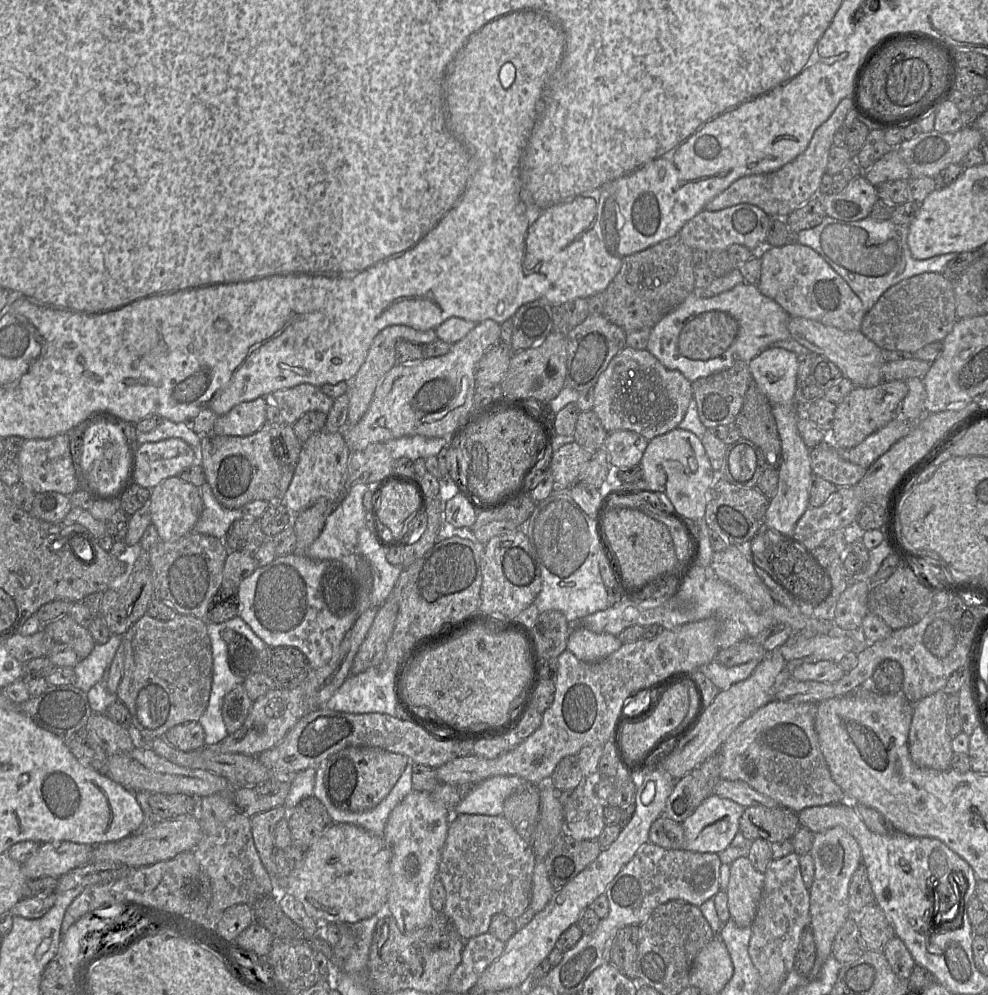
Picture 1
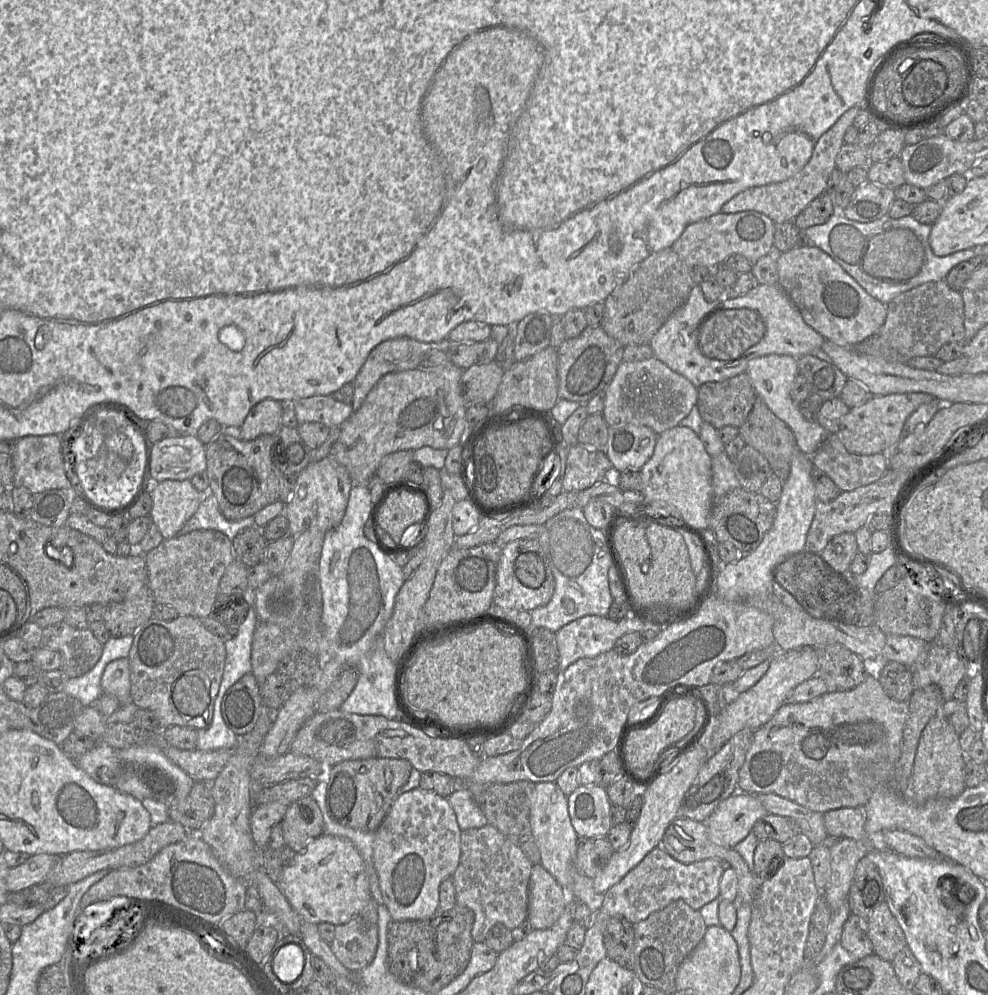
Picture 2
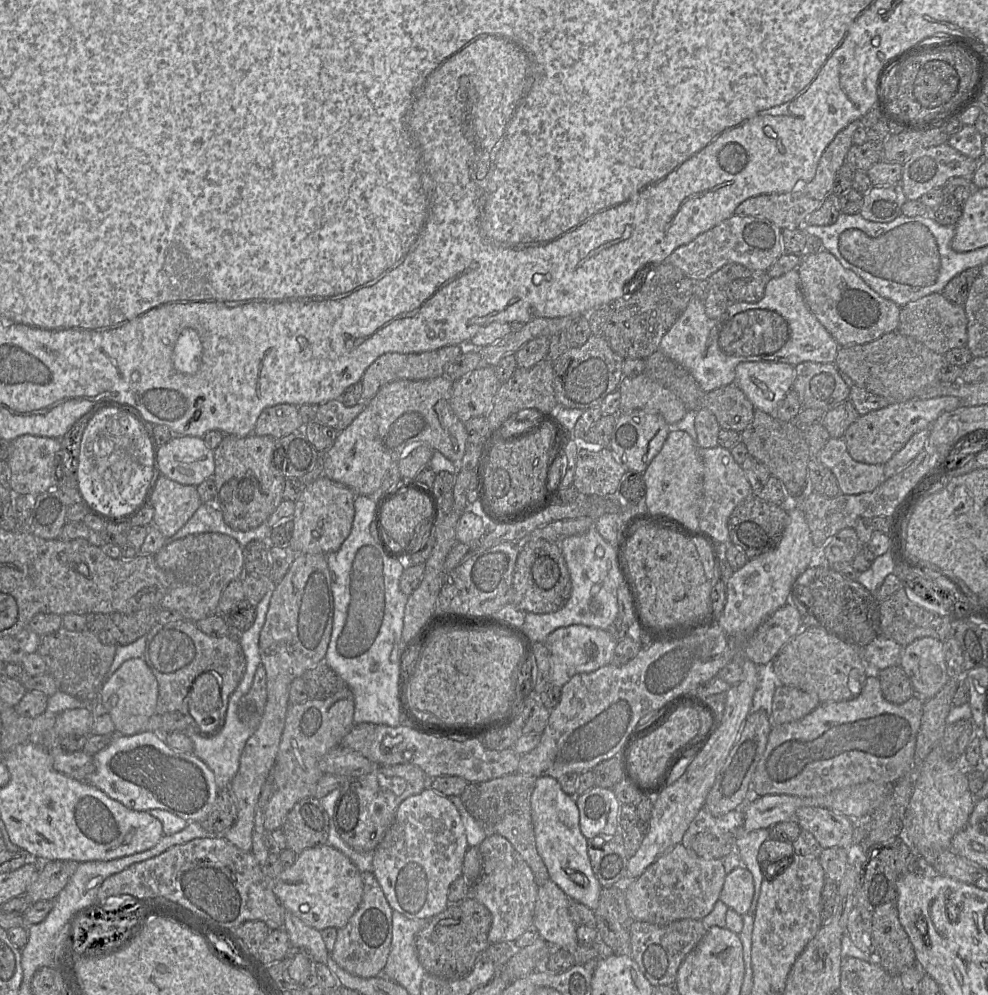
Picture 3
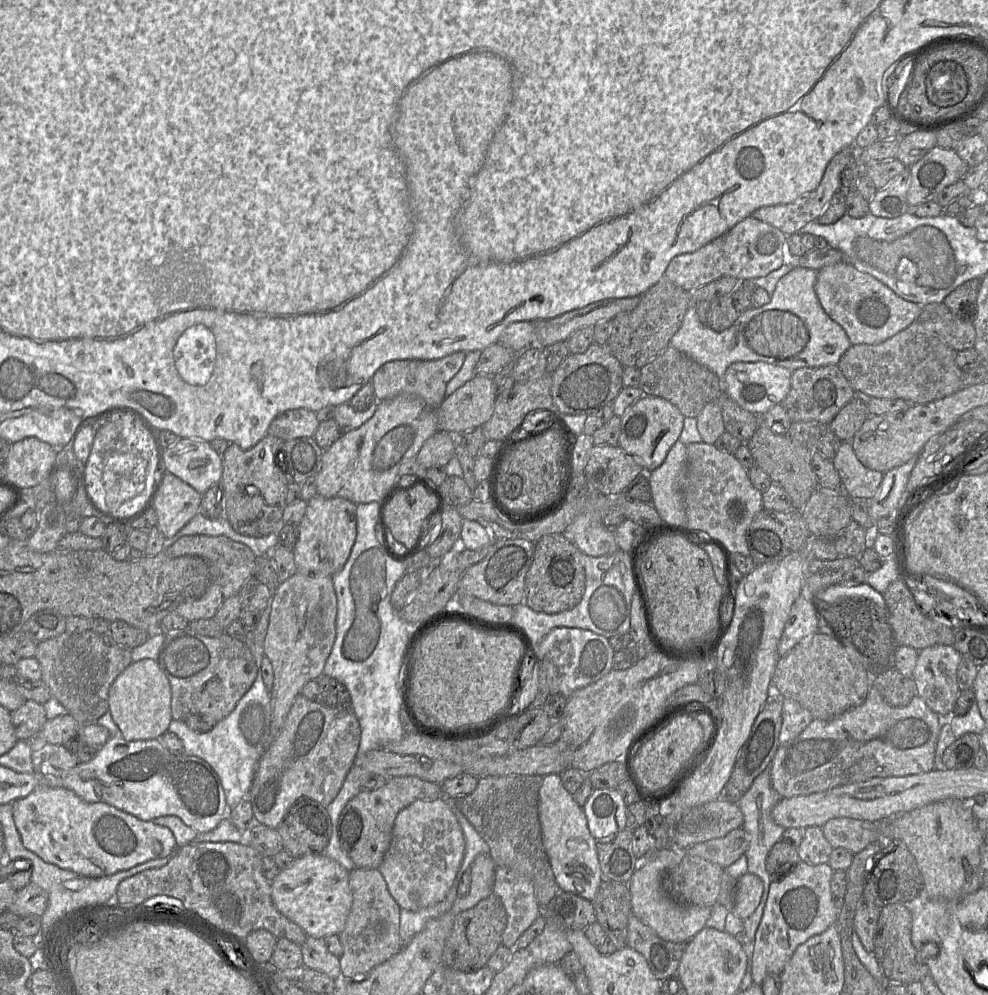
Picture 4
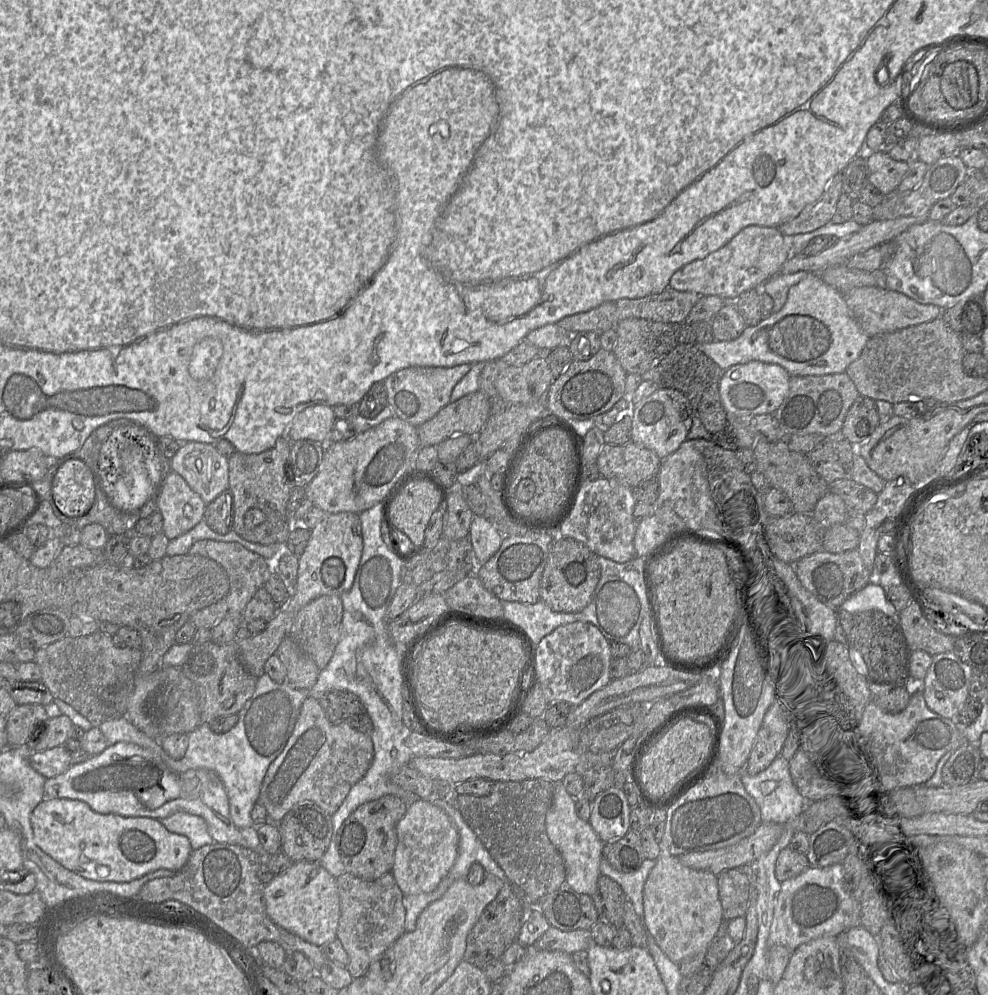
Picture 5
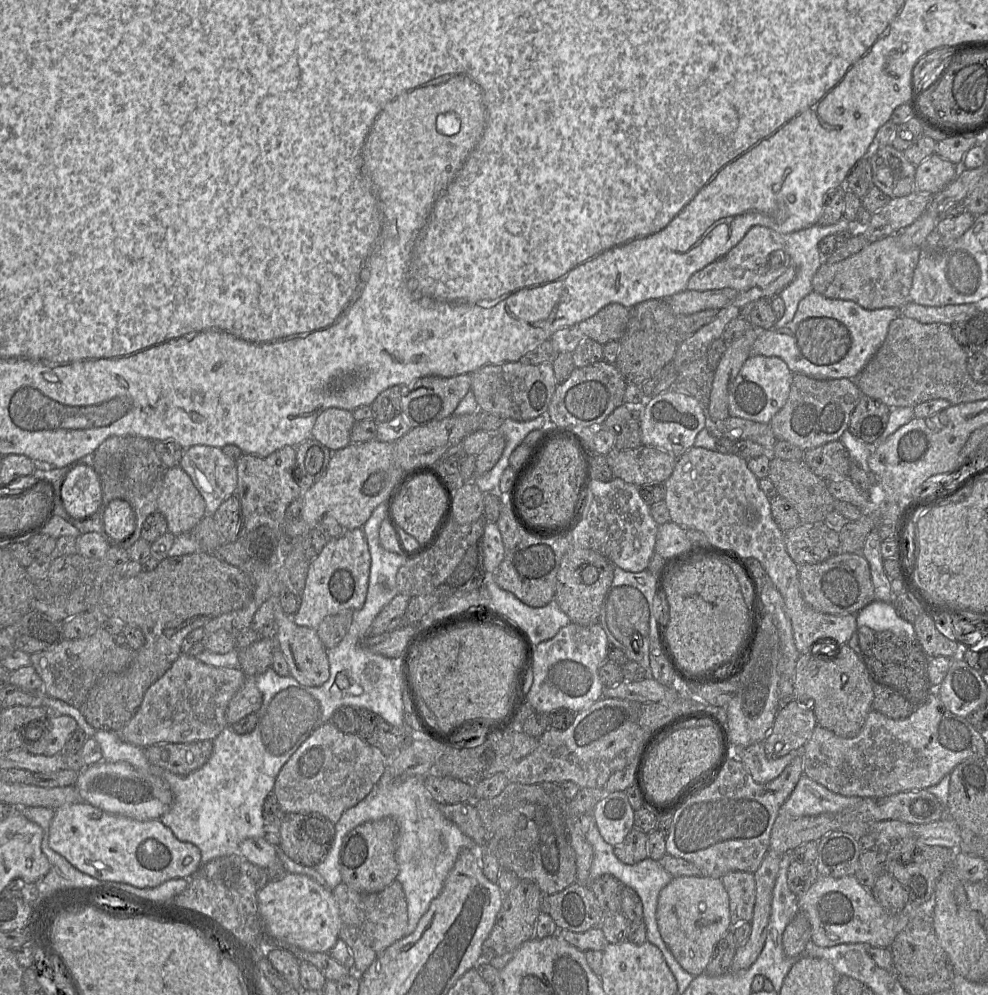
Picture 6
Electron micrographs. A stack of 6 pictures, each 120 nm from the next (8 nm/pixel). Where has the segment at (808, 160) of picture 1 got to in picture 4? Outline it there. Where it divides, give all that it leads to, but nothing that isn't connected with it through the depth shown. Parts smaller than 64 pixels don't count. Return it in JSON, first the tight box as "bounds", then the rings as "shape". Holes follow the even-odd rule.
{"bounds":[752,148,852,235],"shape":[[[845,148],[838,152],[828,163],[819,185],[798,197],[795,201],[787,204],[777,204],[763,206],[752,213],[752,217],[778,228],[785,235],[798,232],[809,222],[817,221],[819,216],[829,204],[833,194],[838,191],[840,185],[840,175],[852,156],[852,148]]]}

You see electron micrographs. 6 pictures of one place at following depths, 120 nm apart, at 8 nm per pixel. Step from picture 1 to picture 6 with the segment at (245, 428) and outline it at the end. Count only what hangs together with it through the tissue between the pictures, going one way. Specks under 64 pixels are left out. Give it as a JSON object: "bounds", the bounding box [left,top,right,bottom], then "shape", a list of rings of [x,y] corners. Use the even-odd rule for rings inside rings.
{"bounds":[311,408,355,451],"shape":[[[328,408],[317,417],[311,437],[321,442],[332,451],[351,443],[350,433],[355,423],[352,412],[341,408]]]}

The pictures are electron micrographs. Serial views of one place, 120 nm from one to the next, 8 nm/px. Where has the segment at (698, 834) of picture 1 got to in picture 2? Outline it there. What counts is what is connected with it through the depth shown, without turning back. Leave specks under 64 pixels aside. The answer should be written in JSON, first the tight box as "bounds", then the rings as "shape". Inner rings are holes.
{"bounds":[703,791,767,848],"shape":[[[737,791],[722,801],[703,823],[713,843],[733,848],[767,814],[762,803],[753,794]]]}

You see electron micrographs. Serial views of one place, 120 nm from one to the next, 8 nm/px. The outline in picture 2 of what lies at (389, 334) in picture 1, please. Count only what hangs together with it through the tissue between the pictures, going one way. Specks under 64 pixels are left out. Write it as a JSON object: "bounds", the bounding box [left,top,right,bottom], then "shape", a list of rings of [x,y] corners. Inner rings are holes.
{"bounds":[352,337,451,411],"shape":[[[408,337],[394,338],[378,344],[358,372],[354,384],[352,408],[357,411],[368,393],[386,374],[421,367],[423,356],[432,349],[446,351],[451,342],[420,342]]]}

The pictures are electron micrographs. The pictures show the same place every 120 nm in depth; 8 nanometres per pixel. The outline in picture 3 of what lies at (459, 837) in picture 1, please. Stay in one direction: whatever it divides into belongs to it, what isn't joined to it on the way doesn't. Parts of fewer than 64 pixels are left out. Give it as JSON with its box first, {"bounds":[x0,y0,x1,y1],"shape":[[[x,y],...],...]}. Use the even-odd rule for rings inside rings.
{"bounds":[469,835,538,943],"shape":[[[489,835],[479,845],[482,873],[479,880],[469,886],[469,897],[488,908],[492,915],[488,934],[489,943],[513,943],[533,923],[538,886],[533,872],[511,843],[501,835]]]}

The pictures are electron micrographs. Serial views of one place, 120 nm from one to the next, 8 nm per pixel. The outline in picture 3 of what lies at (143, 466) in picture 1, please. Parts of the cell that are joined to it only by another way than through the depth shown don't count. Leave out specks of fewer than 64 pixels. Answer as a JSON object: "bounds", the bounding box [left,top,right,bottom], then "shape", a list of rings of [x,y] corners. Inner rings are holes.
{"bounds":[156,435,215,486],"shape":[[[174,435],[170,441],[156,448],[156,464],[160,473],[180,484],[198,486],[213,477],[215,470],[214,452],[202,437]]]}

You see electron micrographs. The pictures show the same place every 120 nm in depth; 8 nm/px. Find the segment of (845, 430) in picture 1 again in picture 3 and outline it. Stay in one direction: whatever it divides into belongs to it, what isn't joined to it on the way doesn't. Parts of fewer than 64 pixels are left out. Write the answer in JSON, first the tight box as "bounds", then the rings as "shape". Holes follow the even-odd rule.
{"bounds":[843,396,961,465],"shape":[[[941,396],[930,399],[910,399],[900,403],[890,403],[879,410],[860,415],[845,431],[843,439],[850,456],[858,462],[884,465],[895,453],[901,450],[917,432],[930,429],[943,413],[961,407],[961,401],[954,396]]]}

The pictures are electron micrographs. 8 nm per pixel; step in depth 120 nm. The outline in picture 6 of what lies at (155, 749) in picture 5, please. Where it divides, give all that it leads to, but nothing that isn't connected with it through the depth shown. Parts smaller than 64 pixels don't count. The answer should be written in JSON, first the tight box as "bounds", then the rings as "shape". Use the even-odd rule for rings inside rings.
{"bounds":[92,730,151,771],"shape":[[[96,730],[92,736],[100,745],[105,762],[127,762],[136,769],[150,771],[151,764],[142,747],[124,741],[118,732]]]}

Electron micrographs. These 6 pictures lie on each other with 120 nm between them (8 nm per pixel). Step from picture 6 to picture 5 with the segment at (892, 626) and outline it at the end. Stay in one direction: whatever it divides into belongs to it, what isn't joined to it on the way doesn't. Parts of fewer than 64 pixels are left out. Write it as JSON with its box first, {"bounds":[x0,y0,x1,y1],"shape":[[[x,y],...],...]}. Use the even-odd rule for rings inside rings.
{"bounds":[838,579,899,617],"shape":[[[875,579],[848,597],[838,610],[854,614],[869,609],[880,609],[890,617],[898,617],[899,614],[887,599],[886,589]]]}

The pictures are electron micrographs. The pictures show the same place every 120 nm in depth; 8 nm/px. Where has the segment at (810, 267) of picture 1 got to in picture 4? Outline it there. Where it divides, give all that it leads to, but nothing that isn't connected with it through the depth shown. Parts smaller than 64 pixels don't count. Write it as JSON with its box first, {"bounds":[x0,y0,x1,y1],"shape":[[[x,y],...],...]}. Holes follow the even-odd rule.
{"bounds":[815,261,923,345],"shape":[[[846,261],[817,270],[815,292],[825,312],[845,330],[852,345],[875,345],[893,337],[915,322],[923,307],[914,302],[904,300],[878,279],[868,273],[857,270]]]}

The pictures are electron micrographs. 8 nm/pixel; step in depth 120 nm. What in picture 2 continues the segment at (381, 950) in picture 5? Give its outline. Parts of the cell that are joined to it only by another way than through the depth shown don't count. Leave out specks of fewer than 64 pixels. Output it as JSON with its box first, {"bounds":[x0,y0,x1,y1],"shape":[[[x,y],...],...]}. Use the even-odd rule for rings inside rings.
{"bounds":[330,899,378,972],"shape":[[[371,899],[357,916],[335,927],[335,938],[330,944],[333,954],[351,972],[367,967],[373,961],[378,945],[378,904]]]}

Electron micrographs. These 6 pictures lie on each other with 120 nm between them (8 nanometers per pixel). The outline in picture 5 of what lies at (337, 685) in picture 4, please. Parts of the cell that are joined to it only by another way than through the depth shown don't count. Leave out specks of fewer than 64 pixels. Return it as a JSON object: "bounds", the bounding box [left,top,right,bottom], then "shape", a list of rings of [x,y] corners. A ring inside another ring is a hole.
{"bounds":[315,691,374,736],"shape":[[[328,691],[315,699],[331,723],[346,722],[359,732],[371,736],[374,730],[373,722],[364,705],[354,694],[347,691]]]}

